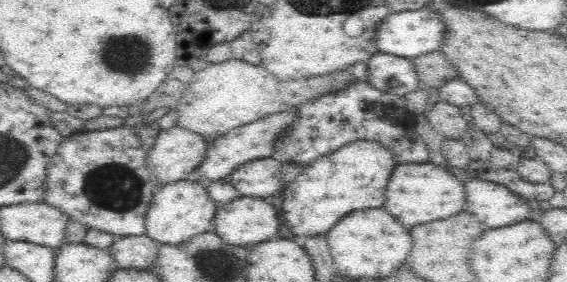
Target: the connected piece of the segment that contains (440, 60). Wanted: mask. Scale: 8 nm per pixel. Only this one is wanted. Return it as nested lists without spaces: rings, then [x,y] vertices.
[[[429,52],[411,59],[417,81],[419,84],[427,84],[437,89],[443,83],[457,78],[456,70],[441,52]]]

